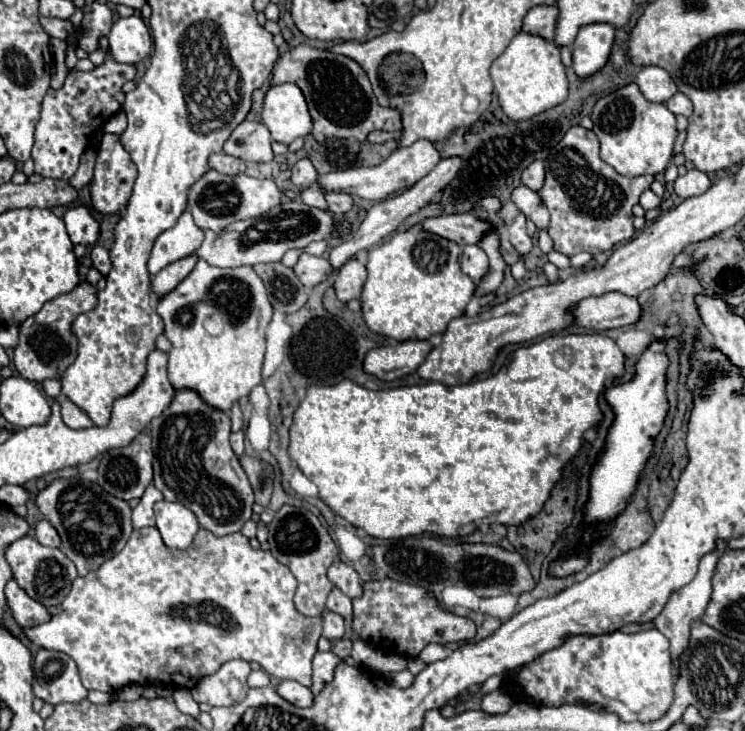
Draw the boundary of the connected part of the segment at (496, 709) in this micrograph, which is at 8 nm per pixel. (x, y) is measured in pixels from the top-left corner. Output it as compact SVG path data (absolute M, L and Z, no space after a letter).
M493 691L493 693L487 693L481 701L481 711L483 713L489 713L489 715L503 715L509 711L509 707L513 705L513 701L499 693L499 691Z

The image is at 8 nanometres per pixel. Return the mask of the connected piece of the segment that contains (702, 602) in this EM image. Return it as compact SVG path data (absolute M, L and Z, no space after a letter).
M717 541L715 551L707 553L701 563L699 563L699 573L695 575L695 579L691 583L687 583L685 587L681 587L665 605L665 609L655 617L655 627L669 639L671 643L671 659L673 659L673 667L679 669L679 657L681 653L687 649L689 645L689 635L691 635L691 623L695 623L707 609L707 603L711 599L711 577L715 573L715 563L717 559L727 551L727 543L725 541Z

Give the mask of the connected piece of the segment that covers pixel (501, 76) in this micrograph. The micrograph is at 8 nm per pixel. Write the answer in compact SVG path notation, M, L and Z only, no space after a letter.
M517 33L507 49L493 61L491 79L495 83L495 93L499 97L501 109L513 117L513 121L529 119L553 105L559 105L568 96L569 85L565 67L561 63L561 53L555 41L547 41L541 35Z

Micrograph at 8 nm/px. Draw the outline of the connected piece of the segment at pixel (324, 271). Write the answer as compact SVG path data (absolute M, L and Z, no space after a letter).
M301 253L293 271L301 279L301 283L307 289L311 289L311 287L319 285L323 279L327 279L333 269L331 269L331 265L325 257L315 257L315 255L309 255L309 253Z

